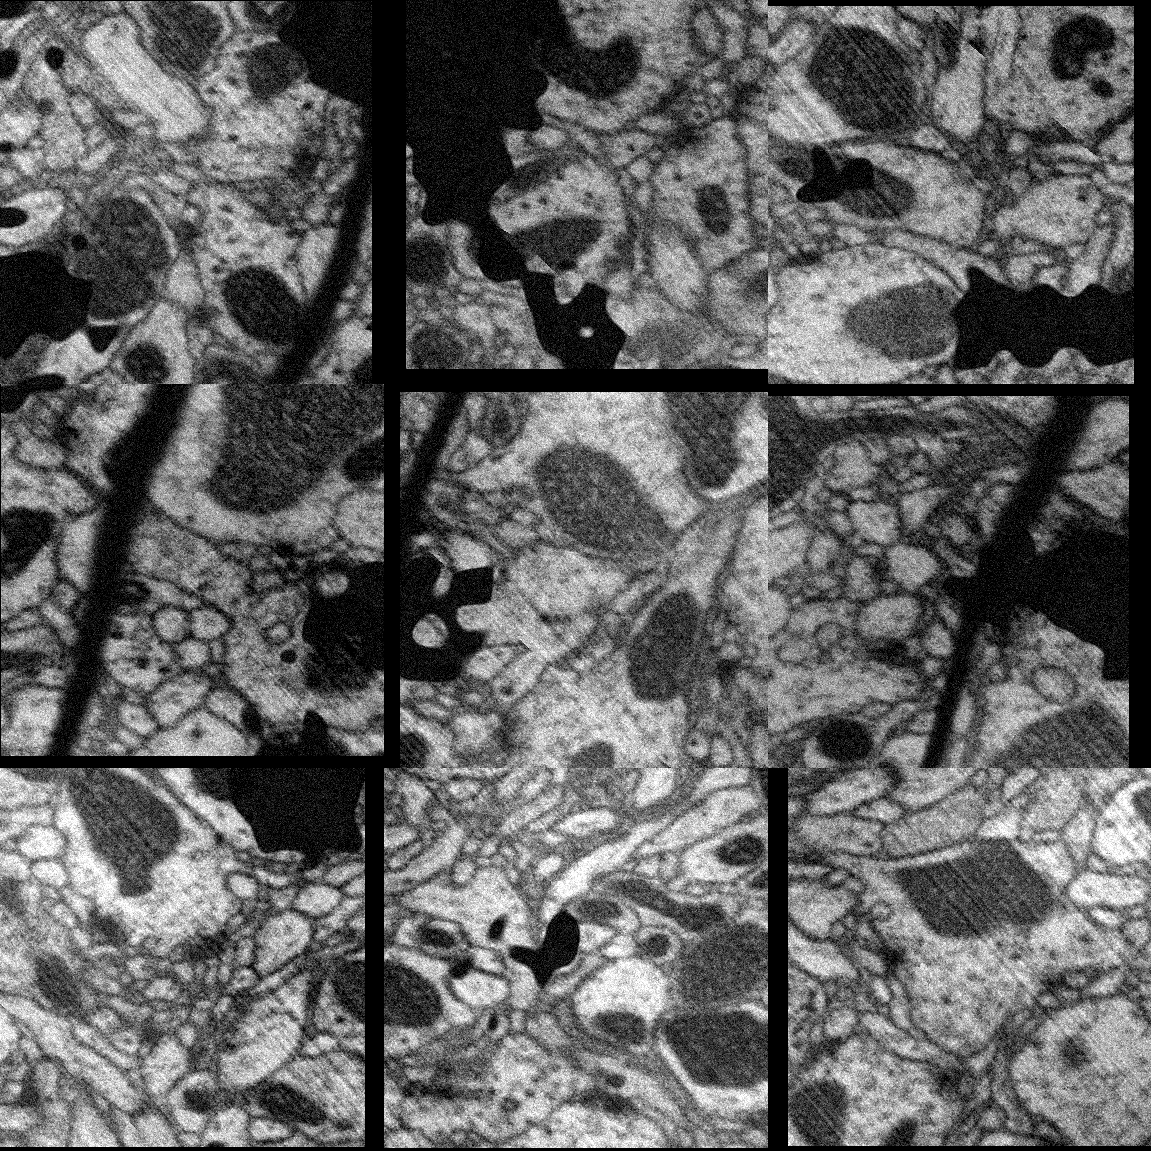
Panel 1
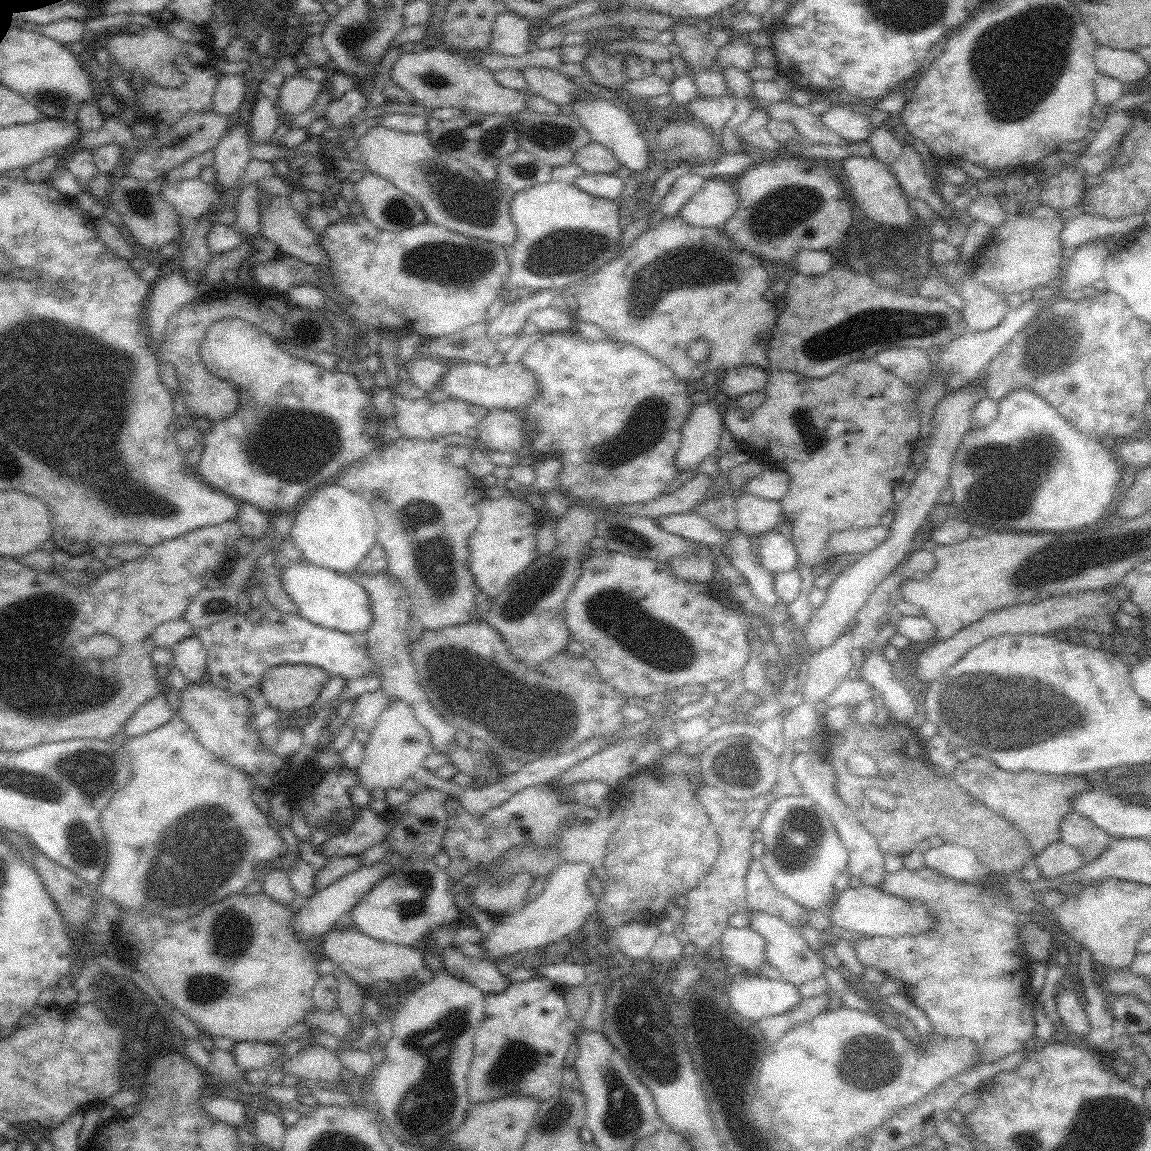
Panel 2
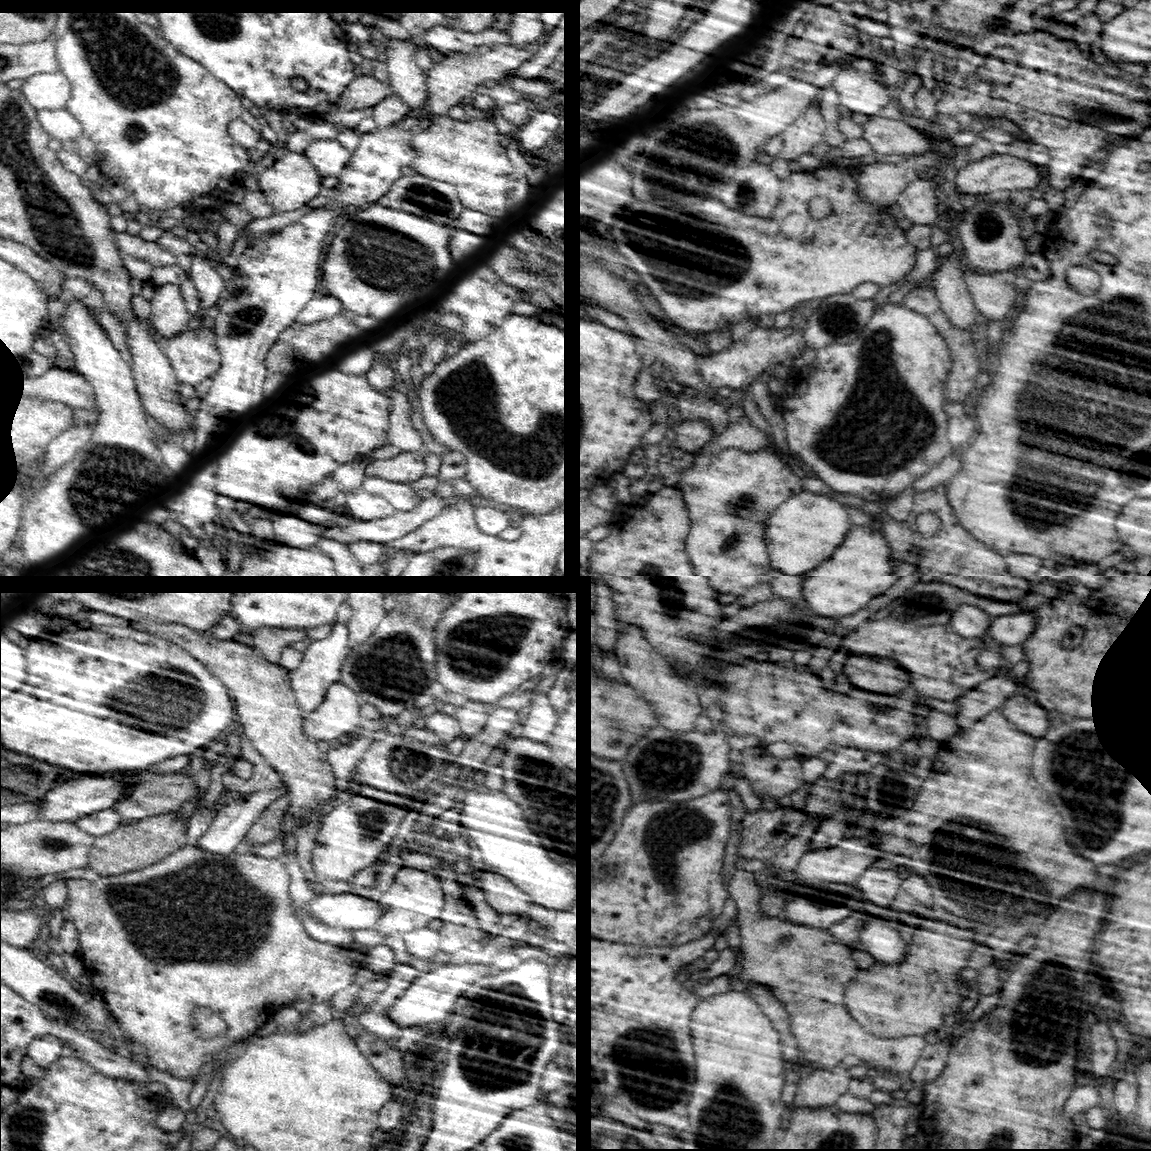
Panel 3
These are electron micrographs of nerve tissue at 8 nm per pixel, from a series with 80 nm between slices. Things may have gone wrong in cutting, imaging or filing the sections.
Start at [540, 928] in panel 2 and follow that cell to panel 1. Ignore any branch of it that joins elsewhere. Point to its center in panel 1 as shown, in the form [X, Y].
[113, 43]

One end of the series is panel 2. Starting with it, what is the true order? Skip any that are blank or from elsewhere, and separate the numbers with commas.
2, 1, 3

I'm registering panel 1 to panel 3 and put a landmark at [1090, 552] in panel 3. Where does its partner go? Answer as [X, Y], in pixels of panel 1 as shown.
[311, 547]

